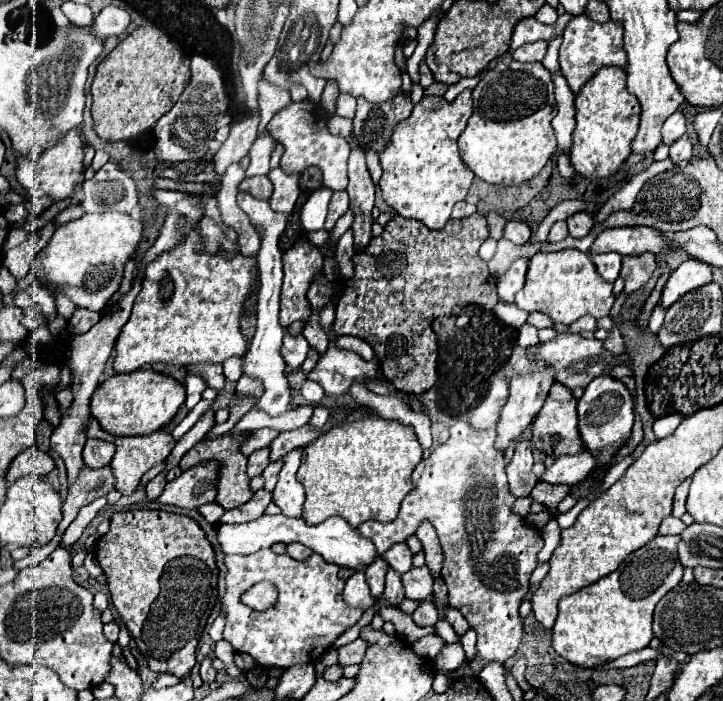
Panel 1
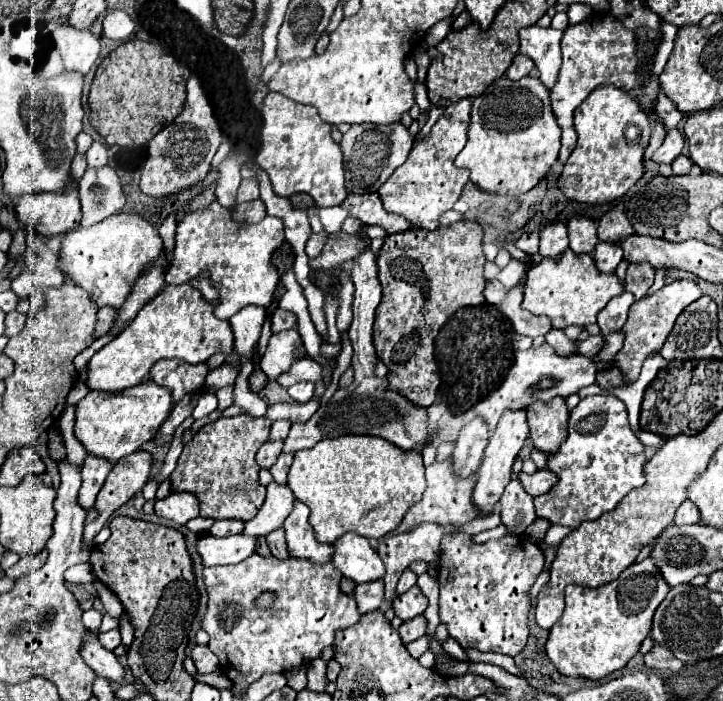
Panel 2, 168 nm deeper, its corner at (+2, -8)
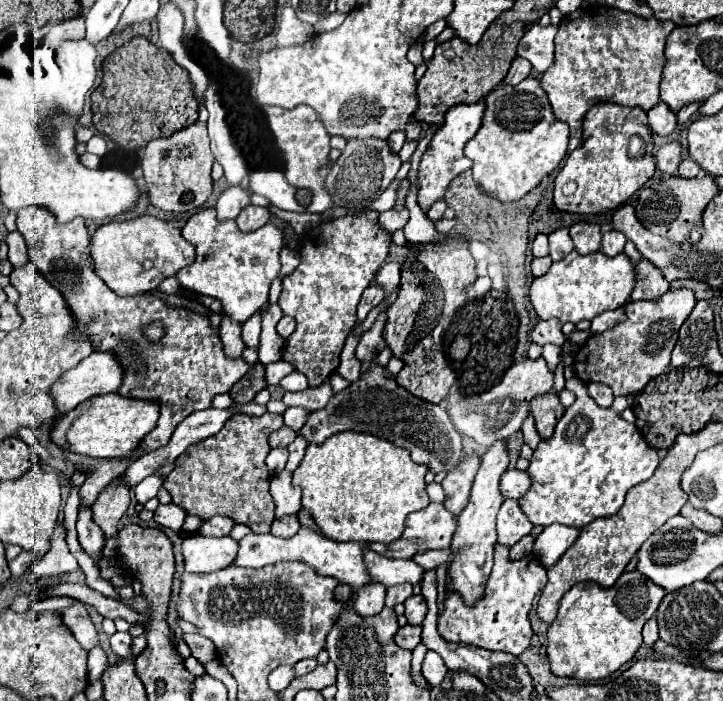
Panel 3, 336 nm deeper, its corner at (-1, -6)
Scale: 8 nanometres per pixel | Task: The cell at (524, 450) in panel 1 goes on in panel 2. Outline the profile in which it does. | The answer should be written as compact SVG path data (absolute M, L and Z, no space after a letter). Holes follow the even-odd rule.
M511 479L501 495L499 515L509 535L523 535L525 529L537 519L533 511L533 497L521 491L521 483L517 483L517 479Z

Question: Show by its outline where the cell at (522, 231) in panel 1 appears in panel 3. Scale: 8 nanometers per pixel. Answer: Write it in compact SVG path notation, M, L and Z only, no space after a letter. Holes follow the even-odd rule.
M538 233L532 241L532 255L534 257L546 257L548 255L548 239L544 233Z

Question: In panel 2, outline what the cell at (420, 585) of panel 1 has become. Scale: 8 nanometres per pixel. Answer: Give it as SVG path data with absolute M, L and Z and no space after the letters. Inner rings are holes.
M415 585L411 587L405 595L397 597L393 601L393 609L395 609L395 615L401 617L403 621L407 619L413 619L413 617L419 617L425 609L427 609L427 597L421 593L421 589Z

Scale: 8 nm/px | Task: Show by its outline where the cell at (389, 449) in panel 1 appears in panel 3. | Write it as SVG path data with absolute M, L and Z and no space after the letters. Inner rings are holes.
M344 431L344 433L336 433L332 437L328 437L322 445L308 445L306 453L304 453L304 459L300 461L298 469L292 473L292 485L298 485L302 489L302 507L312 515L312 519L316 521L320 533L332 541L358 541L358 543L390 543L394 539L400 537L402 529L404 529L404 521L406 521L406 515L412 513L412 511L420 511L428 505L428 497L426 497L426 483L424 483L424 475L426 475L428 467L426 465L420 465L420 463L414 463L410 459L410 453L390 441L382 441L380 437L376 435L368 435L368 433L356 433L356 431Z

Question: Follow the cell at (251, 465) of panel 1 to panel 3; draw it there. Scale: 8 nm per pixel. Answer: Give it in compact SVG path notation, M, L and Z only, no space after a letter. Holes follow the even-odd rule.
M282 427L282 429L278 429L276 433L270 435L270 447L272 449L276 449L276 447L288 447L296 437L298 437L298 433L294 433L288 427Z

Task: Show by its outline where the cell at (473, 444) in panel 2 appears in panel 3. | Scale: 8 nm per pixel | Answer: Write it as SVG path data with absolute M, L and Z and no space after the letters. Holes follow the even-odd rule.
M466 453L464 459L452 471L448 471L446 479L442 481L442 489L448 497L446 509L452 511L454 515L458 515L466 507L472 487L472 477L476 477L478 467L480 467L480 457L476 453Z

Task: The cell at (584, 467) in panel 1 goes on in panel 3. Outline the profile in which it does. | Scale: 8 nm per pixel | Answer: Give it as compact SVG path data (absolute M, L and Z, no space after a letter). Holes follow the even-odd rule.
M508 469L502 475L500 481L500 491L504 497L512 497L512 499L520 499L524 497L524 493L530 489L530 477L526 471L520 469Z

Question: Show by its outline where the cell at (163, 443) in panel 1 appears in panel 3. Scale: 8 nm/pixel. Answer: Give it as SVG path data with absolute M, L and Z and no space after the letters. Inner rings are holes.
M120 477L110 481L110 485L106 485L104 491L98 495L96 503L92 505L92 511L94 521L100 525L106 537L118 533L118 521L126 513L128 505L130 505L130 487L124 485Z

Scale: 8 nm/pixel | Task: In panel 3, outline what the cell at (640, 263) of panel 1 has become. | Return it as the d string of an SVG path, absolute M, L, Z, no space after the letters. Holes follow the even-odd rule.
M640 259L636 263L636 285L632 289L632 299L658 299L668 291L670 283L664 279L664 275L652 265L650 261Z

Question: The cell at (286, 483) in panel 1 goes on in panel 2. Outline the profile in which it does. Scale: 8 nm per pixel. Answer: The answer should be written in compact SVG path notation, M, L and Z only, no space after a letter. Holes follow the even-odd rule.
M295 501L293 513L285 519L287 531L287 549L295 559L309 559L315 565L329 563L333 557L333 545L321 545L315 539L313 527L309 525L309 507Z

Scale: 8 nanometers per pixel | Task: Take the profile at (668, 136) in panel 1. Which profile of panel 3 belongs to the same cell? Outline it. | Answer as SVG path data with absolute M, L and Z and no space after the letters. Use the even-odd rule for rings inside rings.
M670 141L666 145L662 145L656 153L656 165L658 169L662 169L668 175L674 175L678 165L682 161L682 145L678 141Z

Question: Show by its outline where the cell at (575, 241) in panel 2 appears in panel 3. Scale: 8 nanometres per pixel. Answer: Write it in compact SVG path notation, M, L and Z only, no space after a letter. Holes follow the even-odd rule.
M588 221L574 223L570 227L570 237L574 241L574 249L580 255L588 255L588 253L594 253L600 249L602 233L600 233L600 225L596 225L596 223L588 223Z

